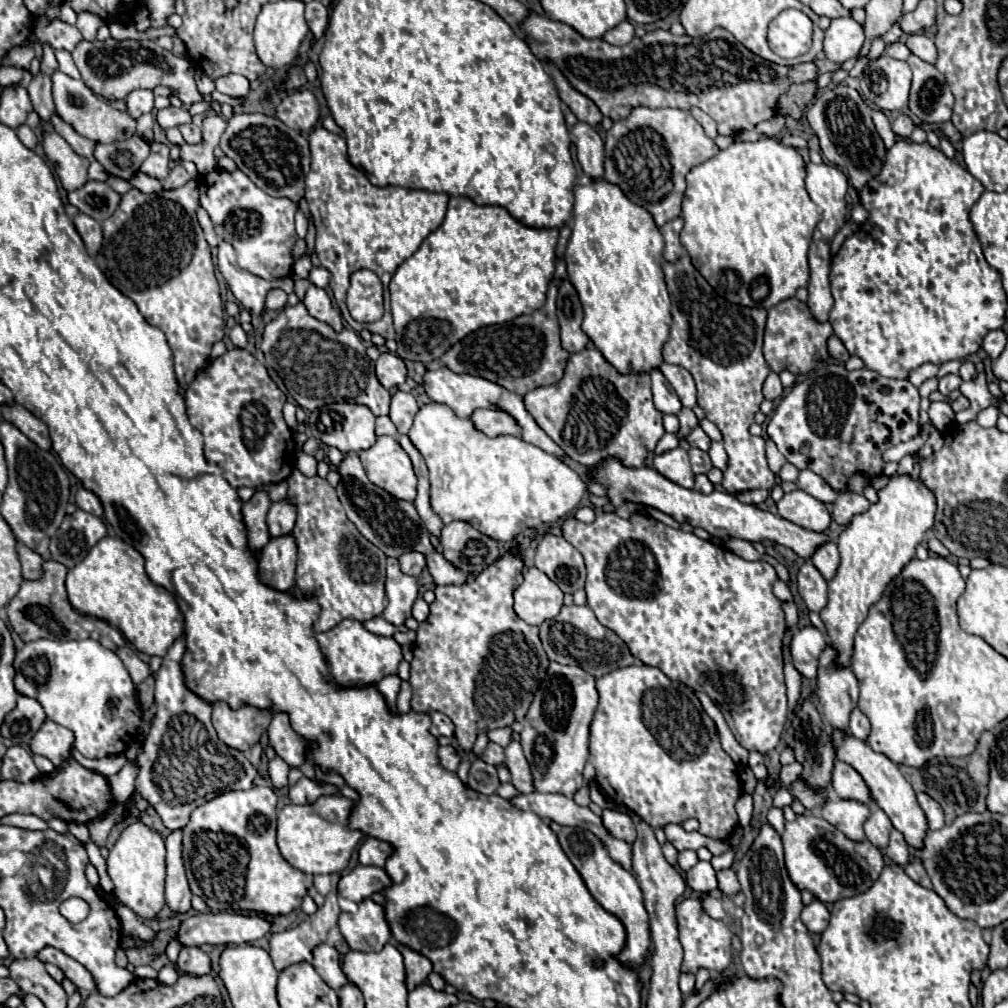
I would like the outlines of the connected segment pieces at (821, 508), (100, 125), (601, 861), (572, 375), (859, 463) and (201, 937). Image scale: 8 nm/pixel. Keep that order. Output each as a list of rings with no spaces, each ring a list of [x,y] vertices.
[[[802,489],[786,493],[778,501],[778,515],[816,533],[826,531],[832,521],[826,505]]]
[[[56,71],[52,75],[52,83],[54,83],[54,103],[56,103],[56,113],[68,121],[80,135],[88,137],[88,139],[94,139],[98,143],[112,143],[116,139],[126,139],[130,137],[132,133],[136,133],[136,121],[124,113],[124,111],[118,111],[116,107],[112,107],[106,99],[94,95],[86,85],[84,81],[78,81],[78,79],[72,79],[68,75],[64,75],[62,71]]]
[[[562,827],[560,833],[558,833],[558,841],[560,841],[564,853],[568,855],[568,859],[574,863],[574,867],[582,875],[592,897],[608,913],[616,915],[624,923],[628,937],[626,937],[626,947],[618,955],[618,959],[622,963],[632,965],[632,967],[640,965],[644,961],[648,947],[650,947],[650,925],[648,925],[648,913],[644,909],[644,897],[642,897],[640,883],[636,881],[636,877],[632,873],[628,873],[622,865],[618,865],[610,859],[602,841],[596,835],[592,835],[590,831],[582,831],[582,829],[576,829],[576,827]]]
[[[584,349],[570,355],[566,365],[566,387],[562,383],[536,387],[524,395],[526,409],[532,413],[536,423],[566,451],[566,455],[580,465],[596,465],[606,457],[620,457],[628,467],[644,465],[644,459],[654,451],[656,443],[664,435],[662,413],[654,409],[650,397],[650,375],[648,373],[620,373],[616,371],[598,349]]]
[[[820,363],[790,393],[782,397],[774,409],[766,433],[776,443],[778,451],[798,469],[810,469],[824,477],[838,491],[862,493],[862,487],[880,475],[884,461],[882,451],[898,443],[910,441],[920,425],[920,395],[908,379],[888,379],[872,369],[848,371],[842,363]]]
[[[218,911],[218,913],[198,913],[188,917],[180,925],[178,941],[182,945],[238,945],[252,943],[270,933],[272,921],[256,913],[236,913],[236,911]]]

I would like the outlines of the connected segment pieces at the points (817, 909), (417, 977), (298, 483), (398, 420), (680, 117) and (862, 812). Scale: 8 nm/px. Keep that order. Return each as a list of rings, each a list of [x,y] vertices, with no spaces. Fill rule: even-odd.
[[[814,899],[802,911],[802,923],[808,927],[810,933],[824,931],[826,925],[828,925],[828,919],[830,919],[830,913],[828,913],[826,905],[822,901],[818,901],[818,899]]]
[[[394,941],[396,949],[404,955],[404,965],[406,965],[406,985],[408,989],[414,989],[416,985],[424,983],[428,973],[432,971],[432,963],[428,957],[422,957],[422,953],[414,953],[412,949],[406,949],[406,945],[398,945]]]
[[[294,469],[286,483],[286,501],[296,507],[296,527],[292,531],[298,545],[296,591],[298,597],[316,599],[320,605],[320,617],[314,623],[314,631],[328,631],[344,619],[356,619],[362,623],[382,615],[386,609],[386,555],[368,543],[348,521],[336,491],[326,479],[318,475],[306,477]]]
[[[396,391],[392,395],[392,405],[390,405],[390,419],[398,427],[398,433],[408,433],[412,427],[412,419],[418,413],[418,403],[410,393]]]
[[[638,105],[626,119],[620,119],[606,133],[604,179],[618,185],[636,205],[648,209],[656,225],[682,215],[686,173],[714,157],[720,149],[704,133],[700,123],[686,109],[650,109]]]
[[[830,799],[822,809],[820,815],[832,823],[838,831],[842,831],[852,841],[864,839],[864,821],[870,815],[870,807],[860,801],[852,799]]]

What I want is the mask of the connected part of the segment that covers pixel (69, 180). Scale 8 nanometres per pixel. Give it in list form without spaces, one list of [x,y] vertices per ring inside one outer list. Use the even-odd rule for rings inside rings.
[[[44,131],[42,139],[44,153],[48,161],[54,165],[56,175],[66,191],[80,189],[88,181],[88,159],[76,155],[72,147],[54,131]]]

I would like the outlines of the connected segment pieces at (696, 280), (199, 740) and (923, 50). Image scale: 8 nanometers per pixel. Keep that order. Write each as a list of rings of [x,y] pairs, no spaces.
[[[688,255],[678,261],[664,261],[666,285],[672,297],[672,329],[664,343],[662,359],[666,363],[688,369],[698,387],[698,405],[704,409],[706,419],[712,421],[720,433],[728,453],[722,487],[730,495],[748,489],[772,489],[776,475],[770,471],[764,453],[764,439],[750,435],[748,427],[764,401],[762,385],[770,373],[762,355],[762,335],[766,323],[766,309],[742,307],[726,301],[708,285],[698,273]]]
[[[182,635],[174,641],[162,659],[160,671],[156,673],[156,717],[148,739],[134,761],[138,767],[134,791],[156,809],[156,813],[162,817],[162,823],[170,831],[182,829],[198,805],[204,805],[206,801],[230,789],[250,789],[258,777],[258,771],[254,771],[246,755],[242,751],[230,749],[216,735],[210,721],[212,705],[186,689],[182,677],[184,653],[186,643]]]
[[[924,33],[908,35],[908,37],[904,39],[904,43],[906,43],[906,47],[908,47],[916,57],[920,57],[922,61],[926,61],[926,63],[936,63],[938,51],[936,51],[934,41],[932,41],[928,35],[924,35]]]

